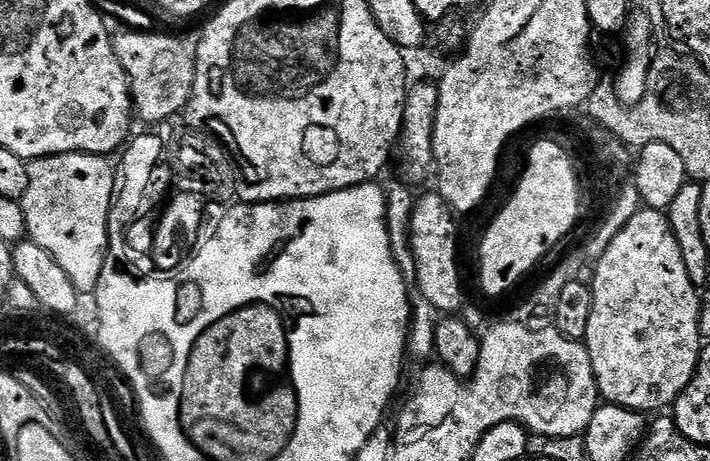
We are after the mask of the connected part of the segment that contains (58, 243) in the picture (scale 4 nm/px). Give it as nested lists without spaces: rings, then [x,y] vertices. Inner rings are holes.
[[[63,152],[57,156],[41,156],[39,160],[28,164],[30,186],[26,186],[23,198],[24,217],[30,240],[49,252],[62,266],[73,286],[80,294],[95,293],[102,266],[109,259],[108,220],[112,216],[112,205],[118,191],[118,172],[108,165],[109,161],[102,156],[89,152]]]

